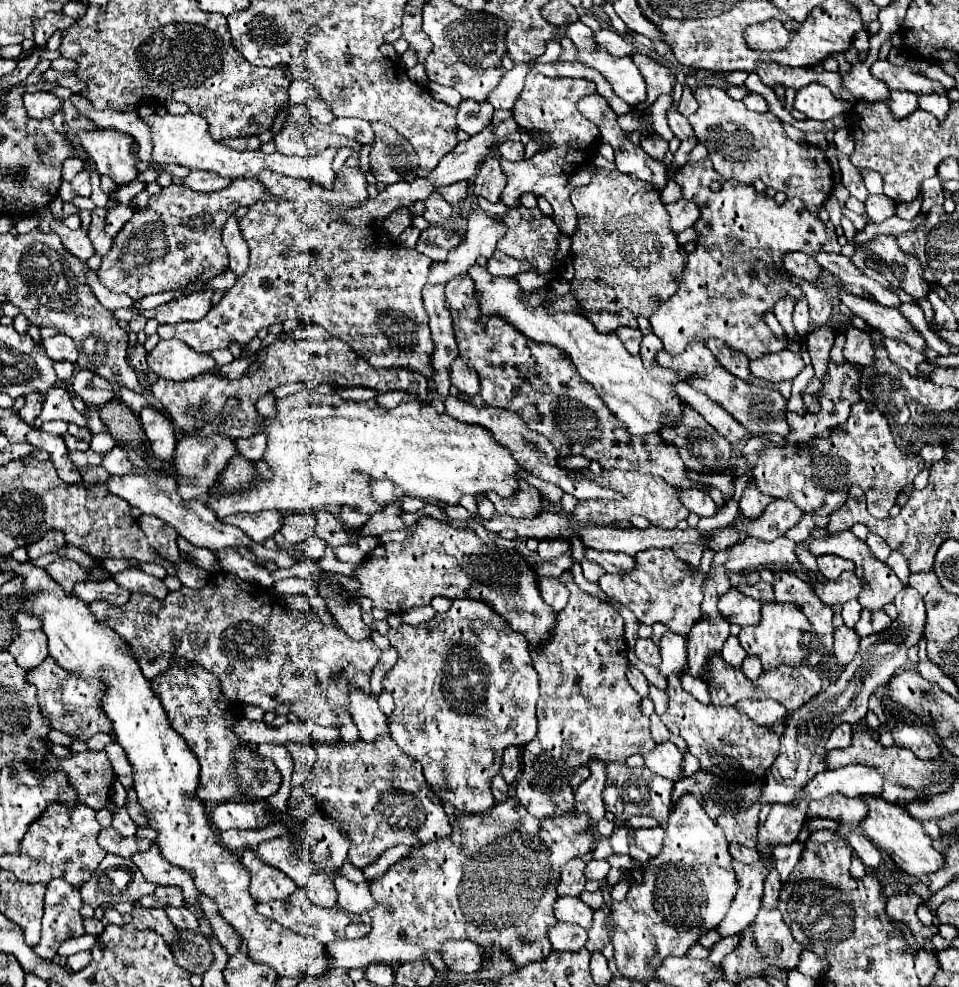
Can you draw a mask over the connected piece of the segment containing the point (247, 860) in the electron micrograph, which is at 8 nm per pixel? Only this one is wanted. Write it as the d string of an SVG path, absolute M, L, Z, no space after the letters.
M247 848L241 854L241 862L249 868L251 872L251 896L255 902L269 902L269 900L285 900L289 898L297 884L283 874L281 870L267 866L251 848Z

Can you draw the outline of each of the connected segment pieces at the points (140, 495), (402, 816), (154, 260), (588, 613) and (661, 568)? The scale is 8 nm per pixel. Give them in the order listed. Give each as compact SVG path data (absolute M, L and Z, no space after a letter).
M117 444L119 448L123 448L129 456L129 462L133 464L133 468L139 470L139 474L123 474L123 476L111 476L103 486L121 496L123 500L127 500L131 506L139 508L143 514L151 514L161 518L165 524L173 526L181 538L185 538L187 542L201 546L201 548L209 548L209 550L219 550L219 548L233 548L233 546L247 546L251 542L251 538L247 538L243 534L243 530L239 530L237 526L231 524L223 524L215 518L213 510L209 510L203 502L199 500L185 500L177 494L177 480L169 474L159 474L157 470L149 468L147 462L137 456L133 450L129 450L123 444Z
M389 734L379 736L373 744L357 740L355 744L313 744L313 748L317 752L317 760L311 766L305 790L311 792L311 796L321 804L321 810L329 818L337 820L349 836L349 862L357 868L373 864L391 846L417 846L451 834L449 816L443 810L441 798L427 784L421 764L415 758L407 756L403 750L399 750L399 746L391 742Z
M237 178L231 182L231 186L217 192L195 192L181 184L171 184L169 188L163 188L163 192L159 196L151 196L147 208L137 210L133 218L113 238L113 246L109 254L103 256L97 272L99 282L111 292L127 294L129 298L133 298L133 302L139 302L149 294L185 288L223 274L227 270L227 248L223 246L221 230L227 218L239 206L251 206L259 198L263 198L263 186L259 186L259 182L253 178Z
M571 572L561 576L561 582L569 588L569 604L559 612L559 626L551 634L551 642L543 648L531 650L533 668L539 674L541 696L537 702L537 736L523 748L523 774L517 782L517 798L533 816L553 816L563 814L563 810L573 810L573 788L569 778L575 768L587 766L591 758L603 758L603 762L625 762L633 754L647 754L655 748L651 738L651 722L641 712L641 696L627 682L627 642L623 640L623 618L603 600L583 592L575 582Z
M649 548L639 552L637 556L637 568L623 574L605 574L599 578L599 588L611 596L617 598L621 604L625 604L641 624L653 626L655 622L665 624L671 632L677 634L689 634L691 626L701 618L699 604L703 600L701 586L707 580L703 574L689 574L693 566L681 562L671 548Z

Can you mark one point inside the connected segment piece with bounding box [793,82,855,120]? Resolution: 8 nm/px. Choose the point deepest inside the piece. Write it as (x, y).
(815, 101)

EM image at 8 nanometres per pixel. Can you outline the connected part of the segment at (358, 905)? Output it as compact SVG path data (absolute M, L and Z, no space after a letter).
M337 876L335 890L339 894L339 898L337 898L339 908L343 908L349 914L359 916L363 912L369 912L375 906L375 900L369 892L369 882L355 884L355 882L347 880L345 876Z

